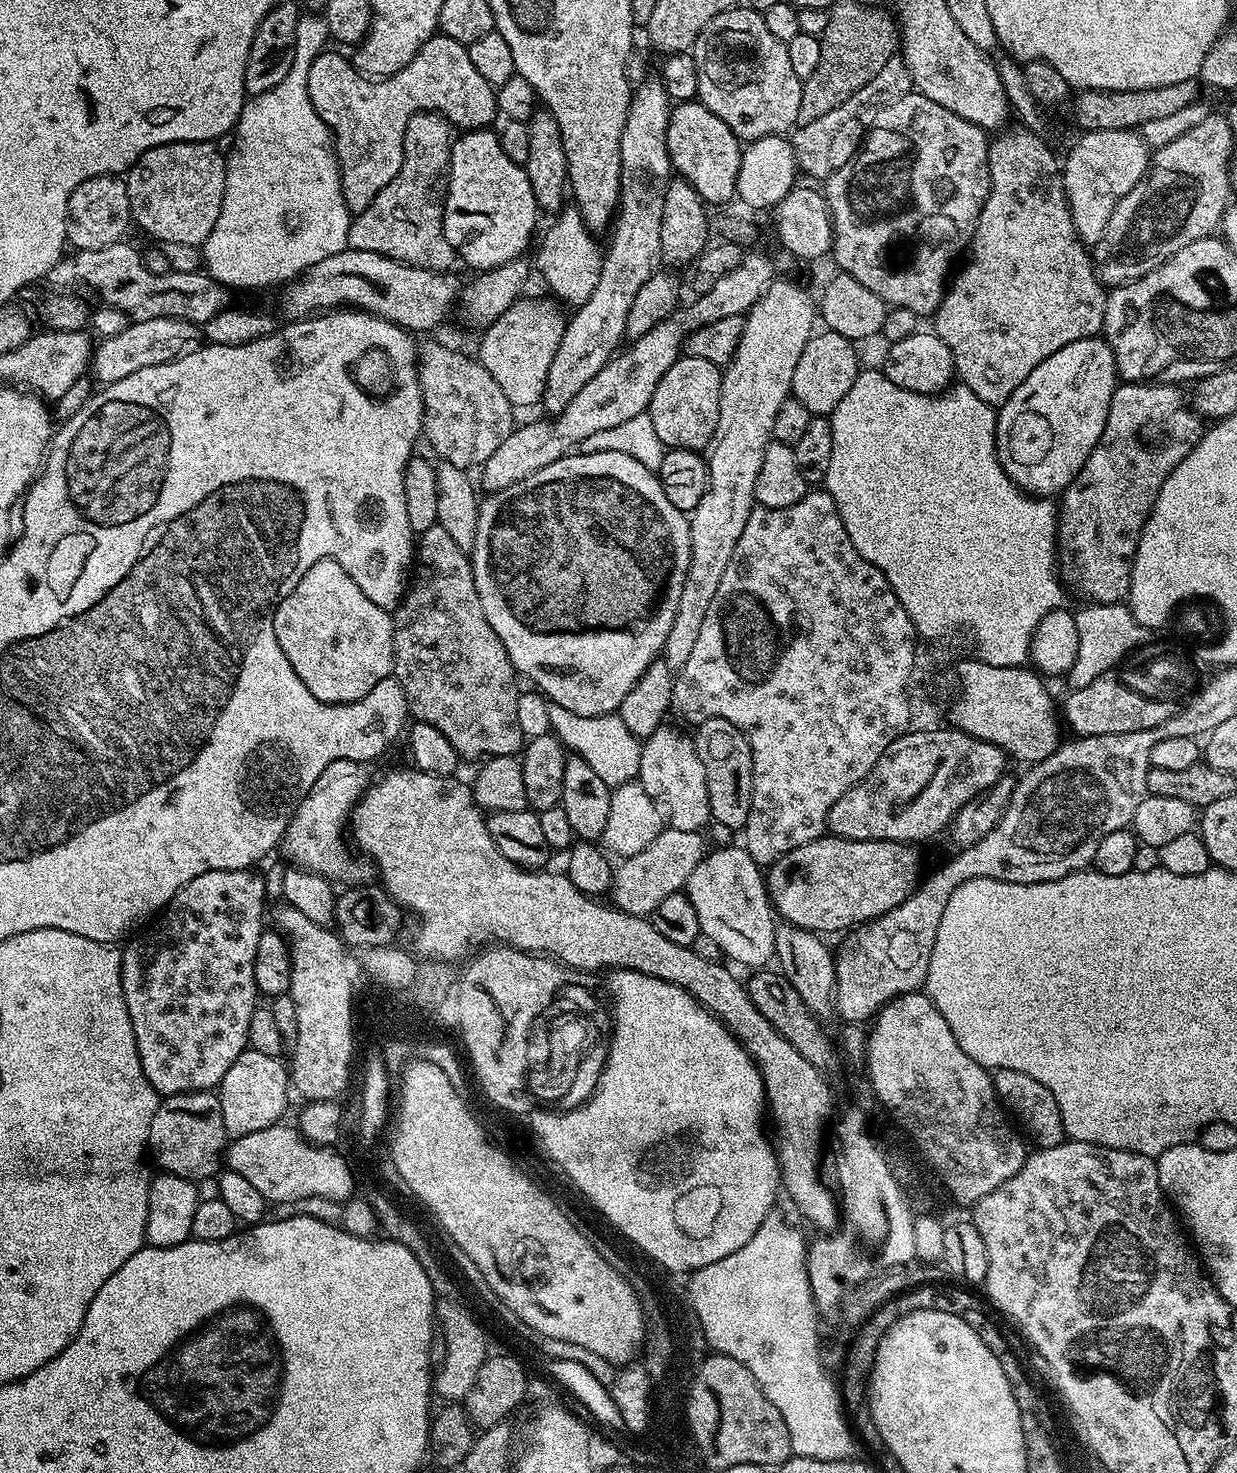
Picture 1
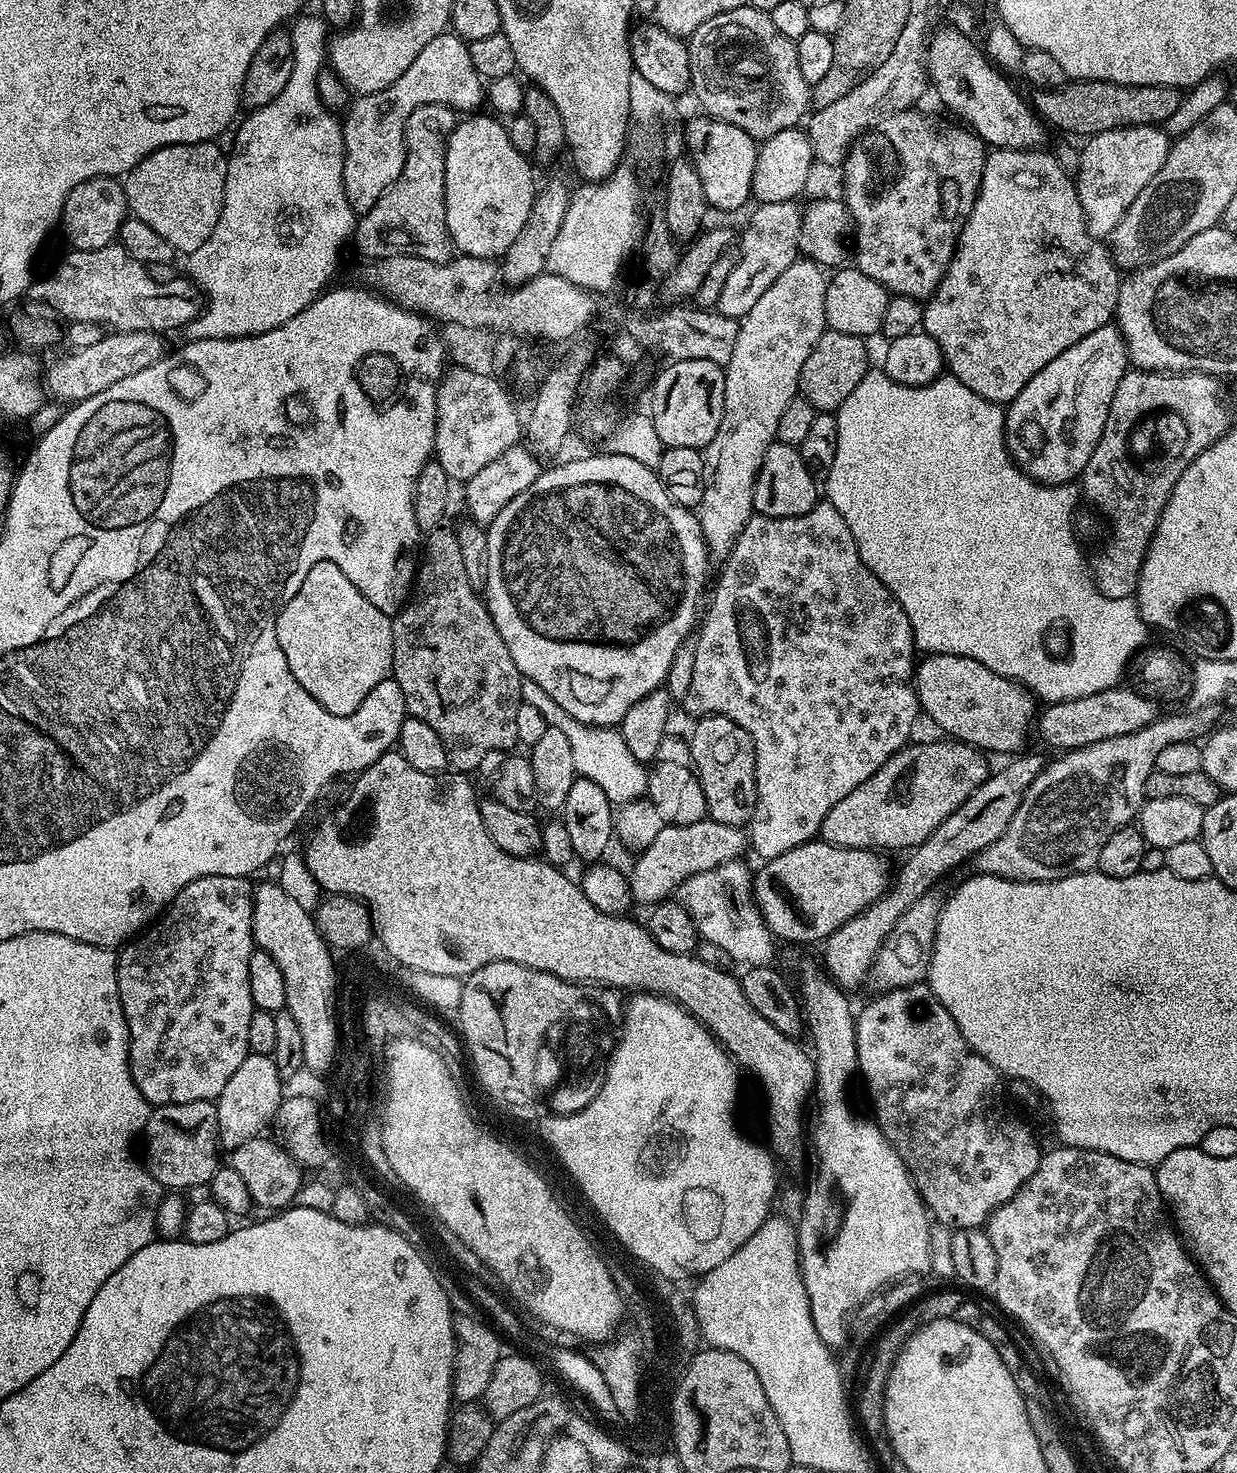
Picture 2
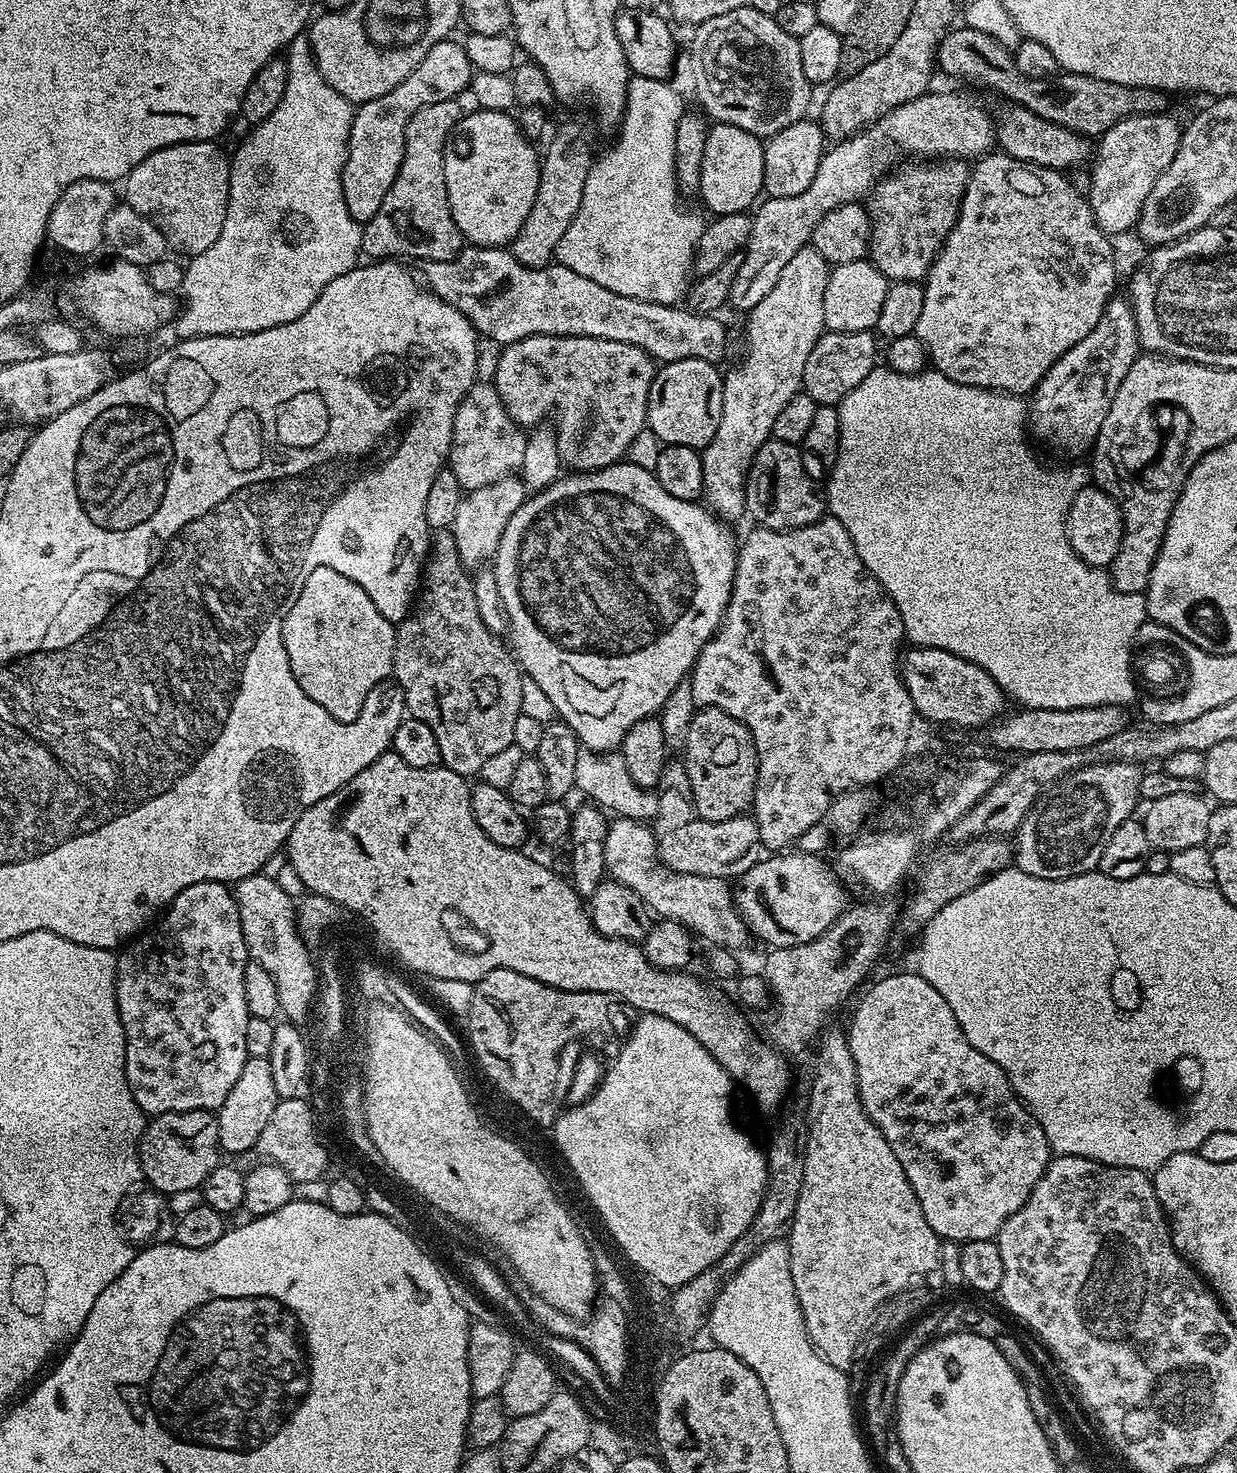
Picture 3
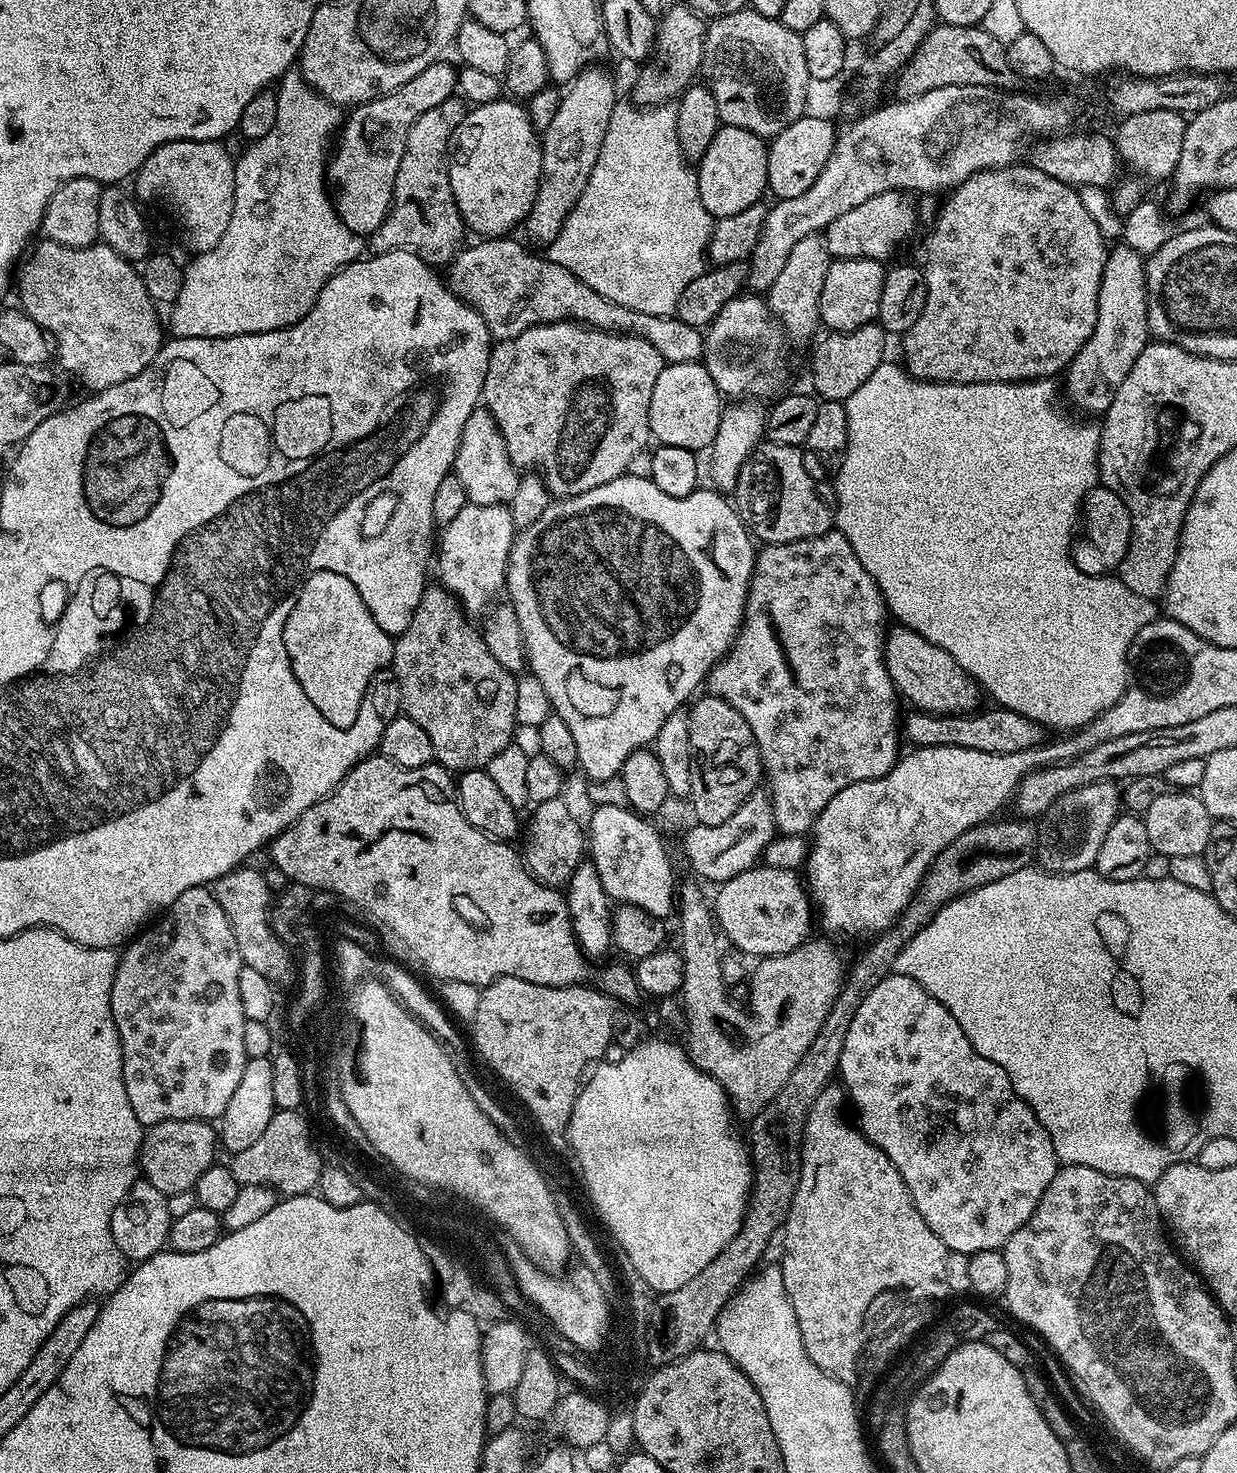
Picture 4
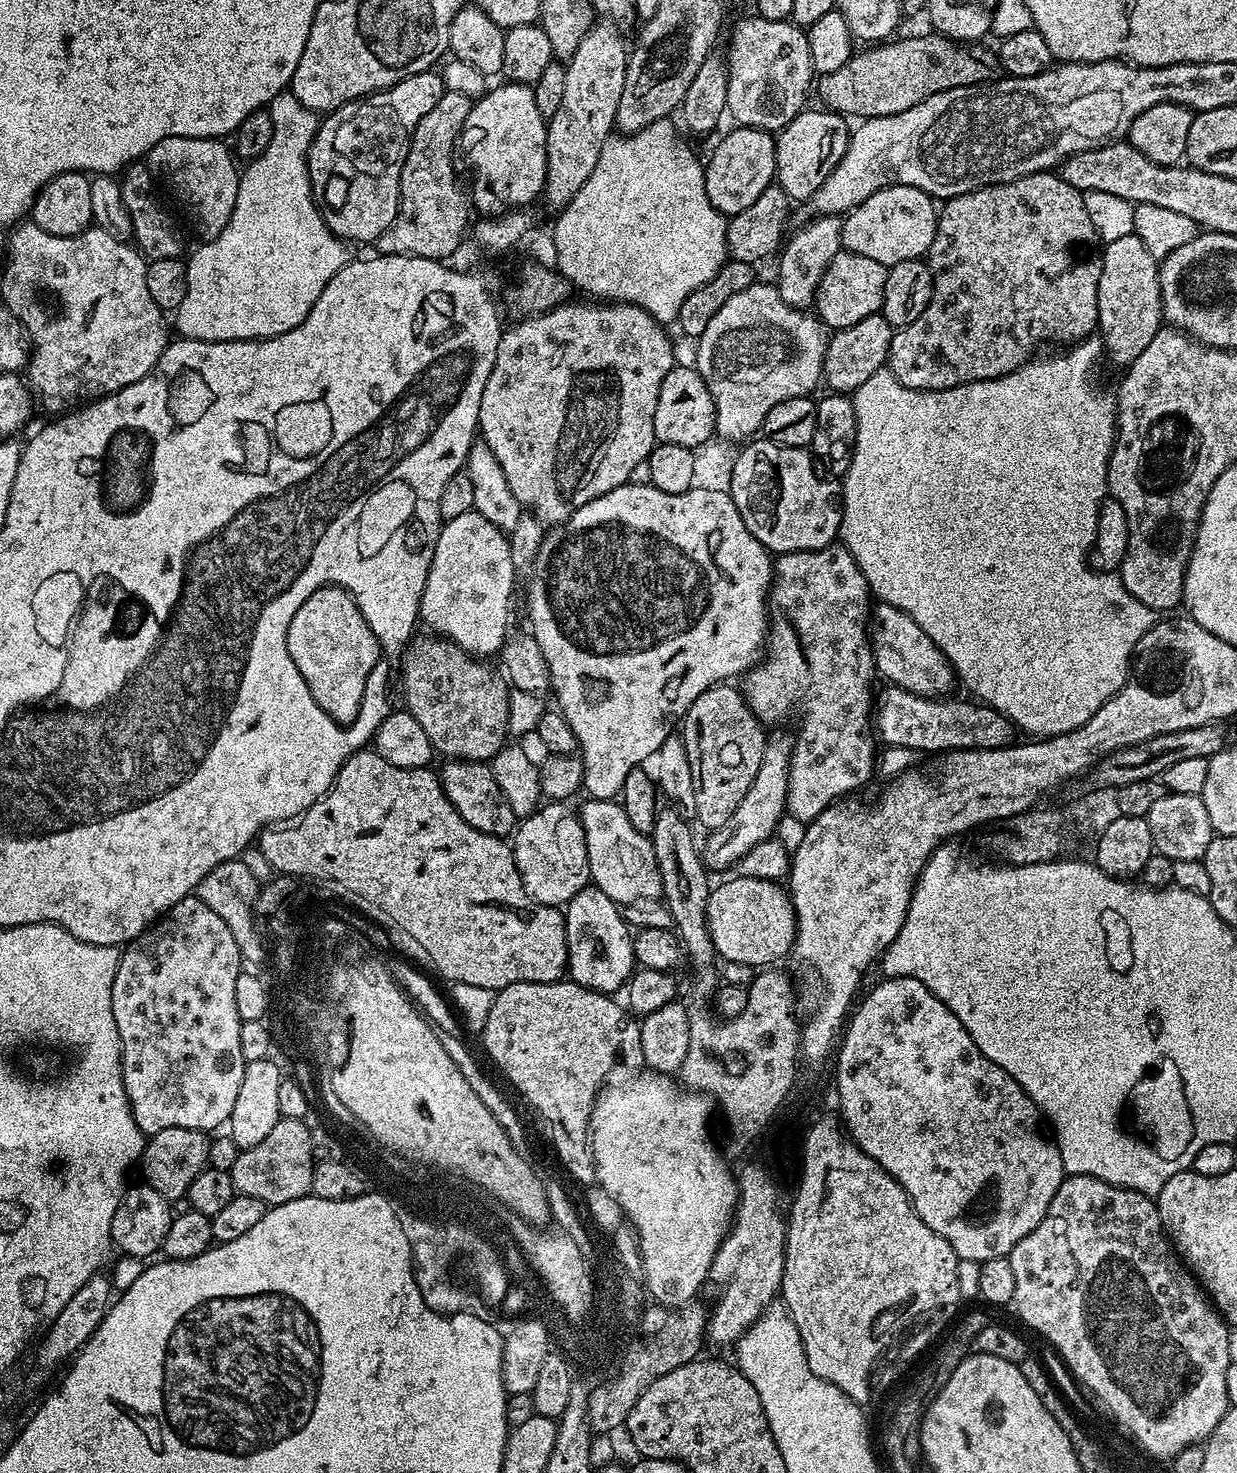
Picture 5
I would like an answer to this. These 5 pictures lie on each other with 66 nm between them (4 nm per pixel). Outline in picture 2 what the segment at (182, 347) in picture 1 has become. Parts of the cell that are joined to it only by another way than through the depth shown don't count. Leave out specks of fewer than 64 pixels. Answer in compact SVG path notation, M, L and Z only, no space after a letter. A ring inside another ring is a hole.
M109 331L94 346L86 346L69 351L65 360L60 360L46 372L46 392L53 401L64 406L79 404L86 398L94 398L94 394L102 394L106 386L114 386L114 382L122 382L122 378L130 378L130 374L138 374L138 370L146 370L146 366L154 366L154 362L164 359L165 337L158 332L114 332Z

